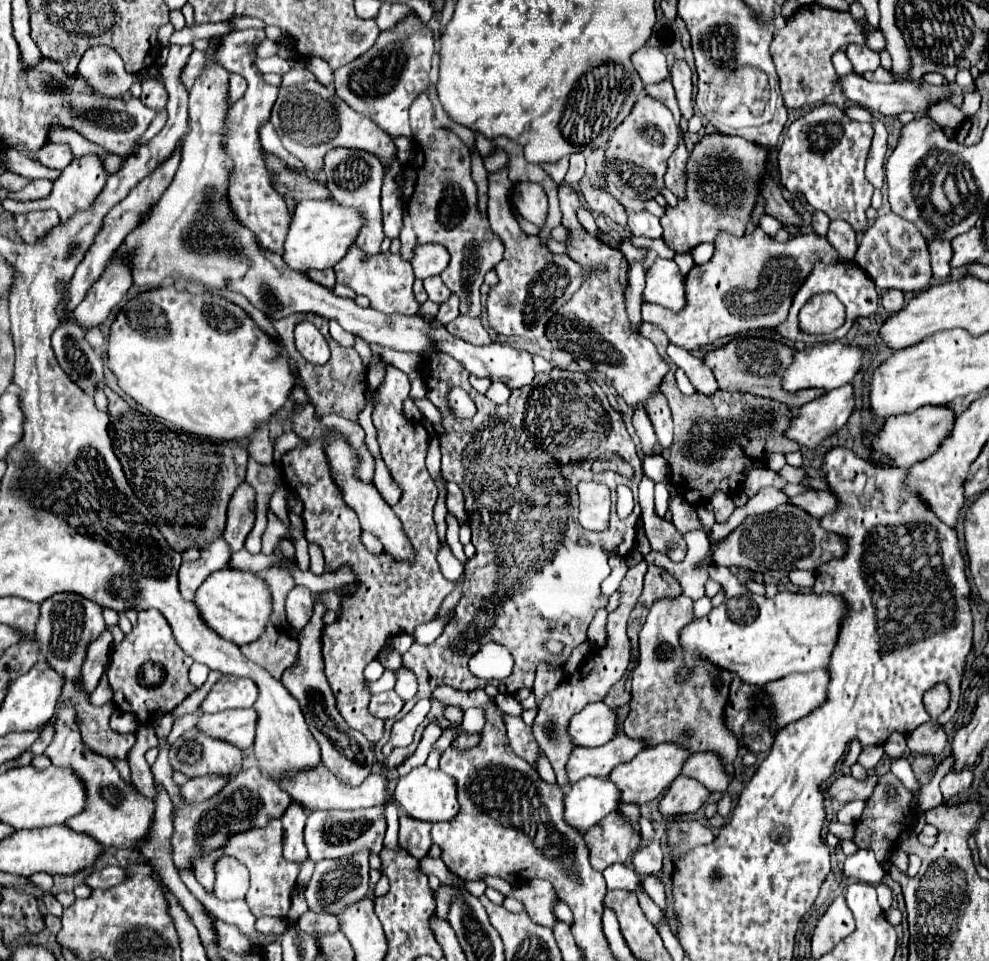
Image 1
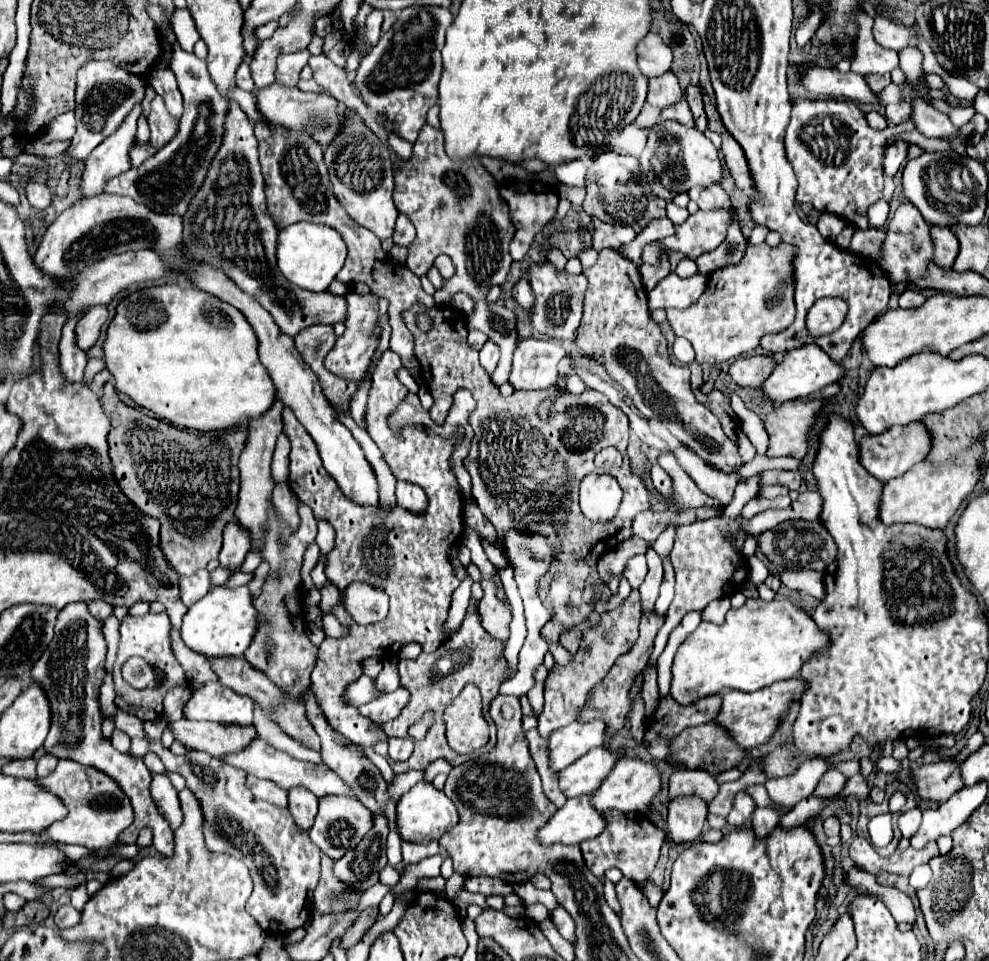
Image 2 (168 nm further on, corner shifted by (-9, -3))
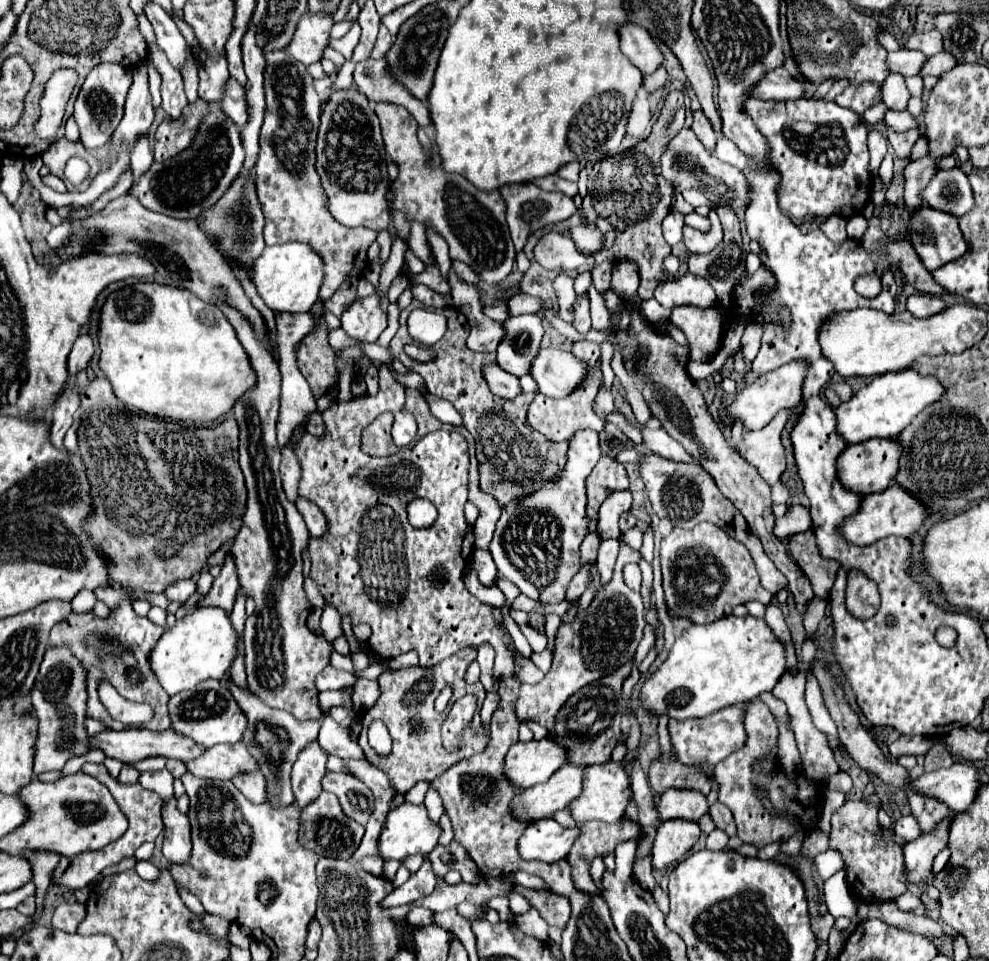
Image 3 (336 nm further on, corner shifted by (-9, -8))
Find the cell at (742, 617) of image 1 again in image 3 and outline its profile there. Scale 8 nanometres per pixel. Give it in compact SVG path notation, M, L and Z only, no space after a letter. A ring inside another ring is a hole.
M751 614L727 616L683 630L667 660L643 682L639 702L657 718L663 714L673 720L703 718L725 706L745 704L761 692L771 692L785 670L785 648L765 620Z

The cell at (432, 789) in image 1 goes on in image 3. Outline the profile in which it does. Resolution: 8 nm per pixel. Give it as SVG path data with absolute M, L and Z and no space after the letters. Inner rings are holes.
M401 804L389 812L379 834L379 856L403 862L413 854L429 854L441 836L441 828L427 818L425 806Z

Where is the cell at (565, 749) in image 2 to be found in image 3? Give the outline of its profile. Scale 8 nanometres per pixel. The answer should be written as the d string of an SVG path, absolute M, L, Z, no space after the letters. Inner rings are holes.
M551 738L515 742L505 756L505 778L517 788L529 788L545 782L565 764L565 748Z

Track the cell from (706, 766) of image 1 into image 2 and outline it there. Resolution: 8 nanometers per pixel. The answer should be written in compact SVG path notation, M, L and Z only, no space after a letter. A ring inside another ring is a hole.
M703 769L693 771L673 771L669 779L669 799L675 799L679 795L699 795L703 801L713 801L719 793L719 783Z

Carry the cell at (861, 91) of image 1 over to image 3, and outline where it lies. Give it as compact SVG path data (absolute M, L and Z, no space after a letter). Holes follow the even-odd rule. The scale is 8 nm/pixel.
M785 68L769 70L761 80L753 84L753 92L749 92L753 98L761 100L795 100L803 94L803 82L793 80Z

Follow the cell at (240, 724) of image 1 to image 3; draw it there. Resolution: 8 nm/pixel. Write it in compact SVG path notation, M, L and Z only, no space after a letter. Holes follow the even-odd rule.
M129 728L129 730L103 730L101 734L95 734L93 738L89 738L89 748L99 748L105 752L105 756L109 758L117 758L125 764L133 764L133 762L139 762L143 758L149 758L149 756L163 756L163 758L177 758L181 762L189 762L193 758L199 758L205 748L195 744L193 740L177 734L175 730L165 730L165 732L153 732L153 730L147 730L147 728Z

